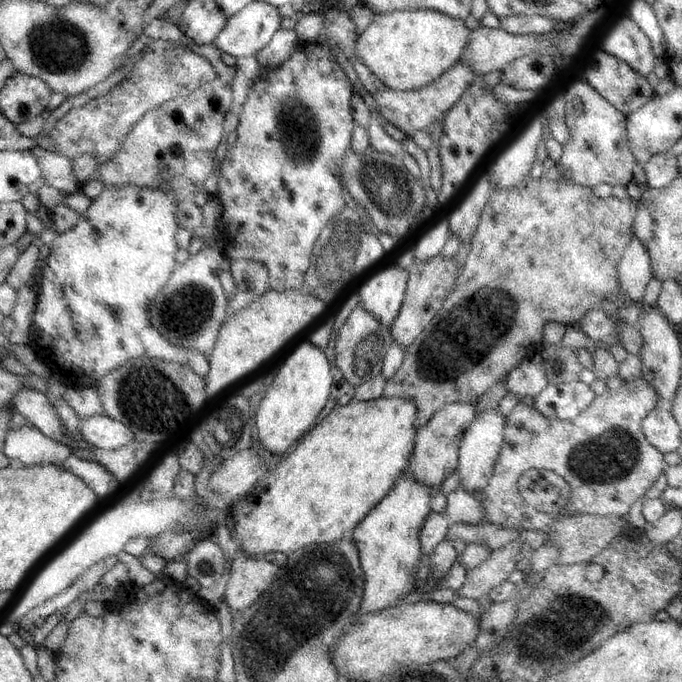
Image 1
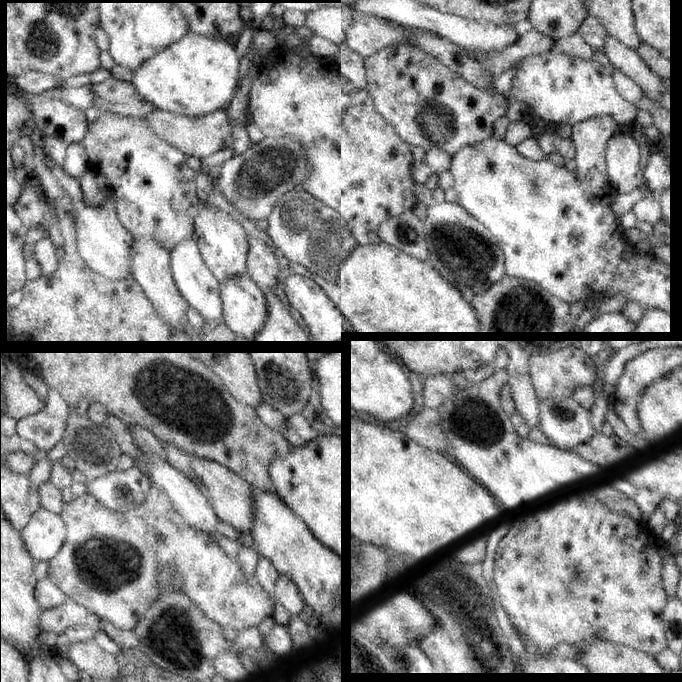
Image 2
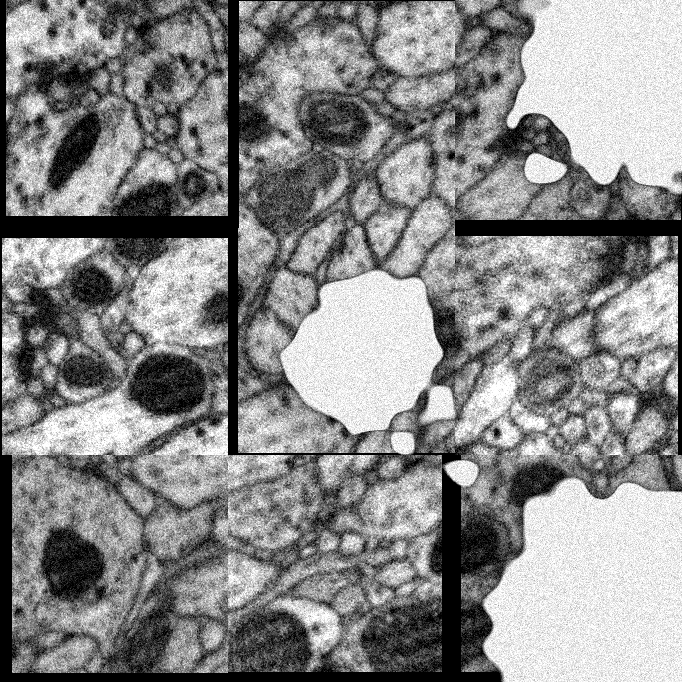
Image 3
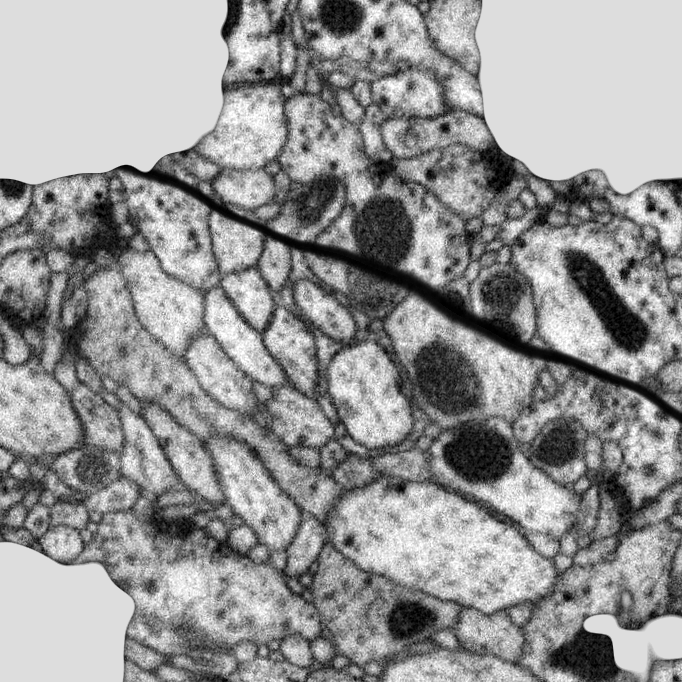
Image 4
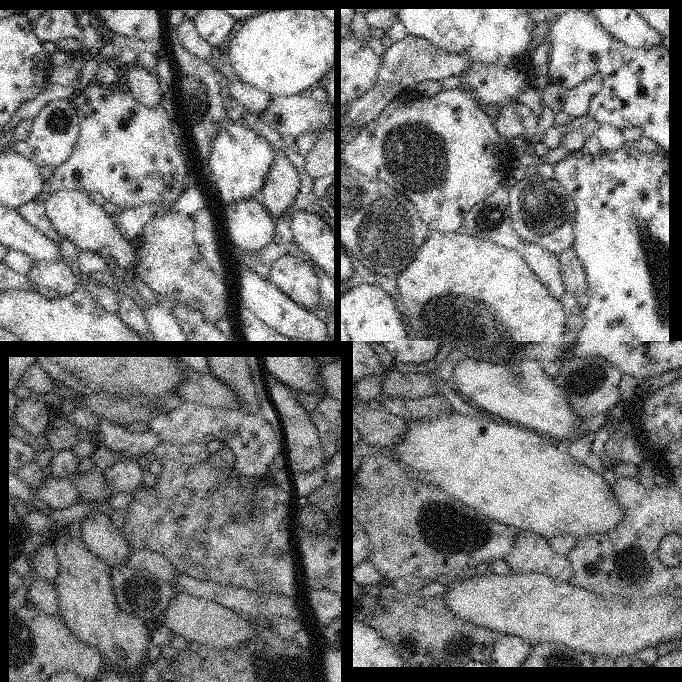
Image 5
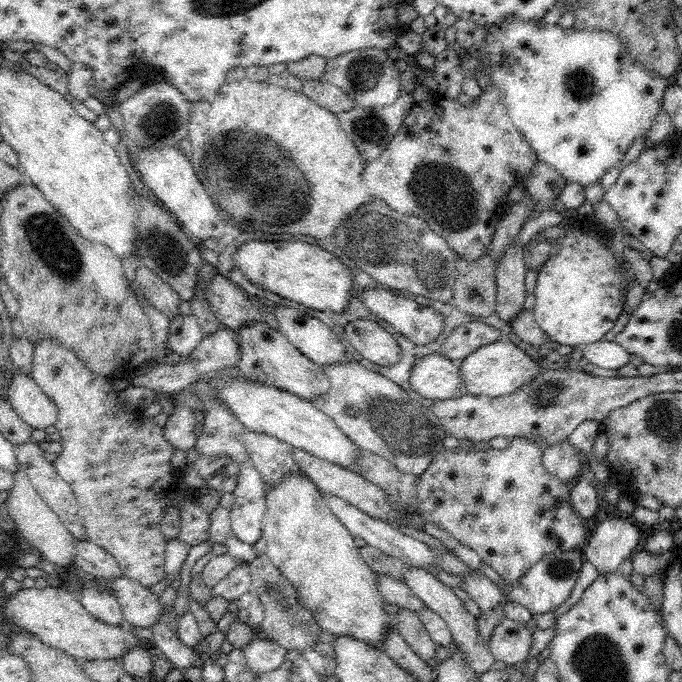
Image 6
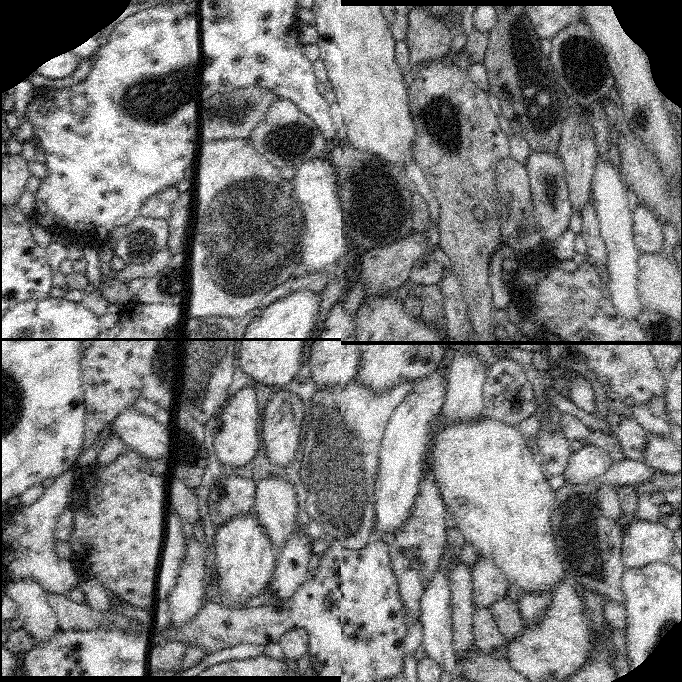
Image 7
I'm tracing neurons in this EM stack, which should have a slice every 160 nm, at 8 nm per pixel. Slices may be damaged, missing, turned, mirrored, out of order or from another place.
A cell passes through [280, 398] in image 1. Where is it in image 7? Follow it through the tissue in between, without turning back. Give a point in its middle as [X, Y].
[269, 352]

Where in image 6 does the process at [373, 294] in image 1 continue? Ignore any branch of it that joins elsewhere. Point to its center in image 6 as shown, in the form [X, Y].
[437, 378]

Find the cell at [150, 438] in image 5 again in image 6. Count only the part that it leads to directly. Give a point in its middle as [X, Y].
[237, 580]

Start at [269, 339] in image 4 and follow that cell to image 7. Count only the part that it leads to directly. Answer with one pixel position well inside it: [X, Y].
[284, 415]

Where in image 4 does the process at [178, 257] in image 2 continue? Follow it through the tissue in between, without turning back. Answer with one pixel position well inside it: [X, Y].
[243, 345]

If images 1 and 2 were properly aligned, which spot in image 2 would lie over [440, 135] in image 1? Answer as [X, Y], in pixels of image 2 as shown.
[180, 161]

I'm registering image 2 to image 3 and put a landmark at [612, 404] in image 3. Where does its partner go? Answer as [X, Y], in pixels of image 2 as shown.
[12, 469]

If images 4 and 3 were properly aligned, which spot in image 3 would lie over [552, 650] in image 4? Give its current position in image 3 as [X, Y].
[115, 556]

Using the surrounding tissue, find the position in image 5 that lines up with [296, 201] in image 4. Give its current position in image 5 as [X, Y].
[325, 124]

